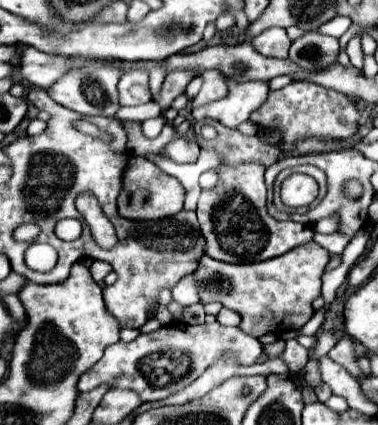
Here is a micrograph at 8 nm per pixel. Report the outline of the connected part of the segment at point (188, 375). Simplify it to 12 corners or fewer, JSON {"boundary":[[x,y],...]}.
{"boundary":[[219,321],[117,341],[77,381],[165,399],[223,353],[257,363],[259,339]]}

